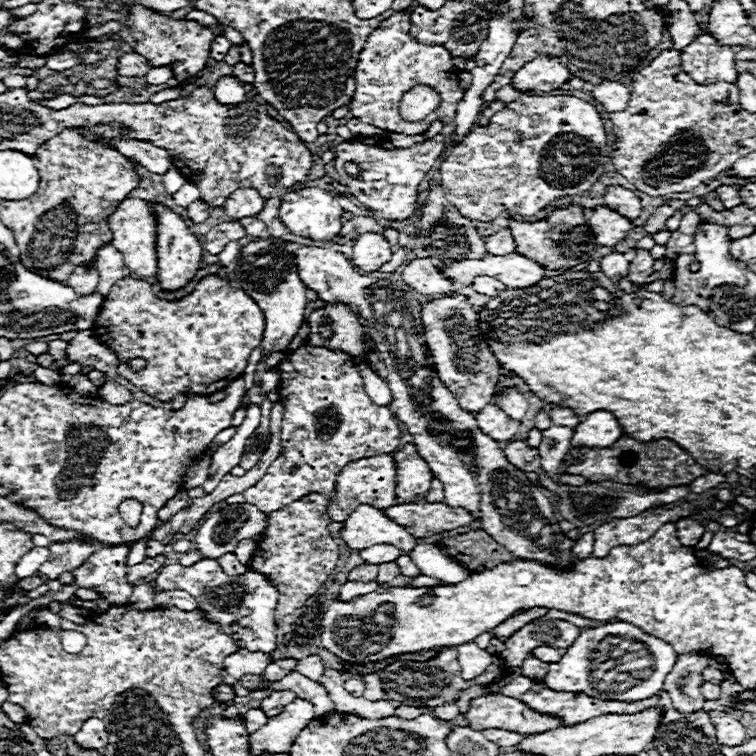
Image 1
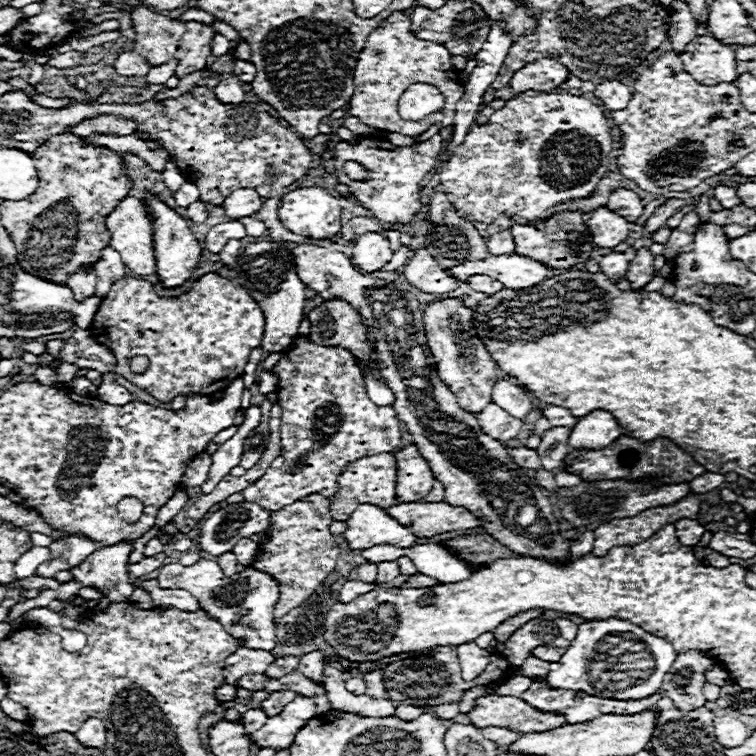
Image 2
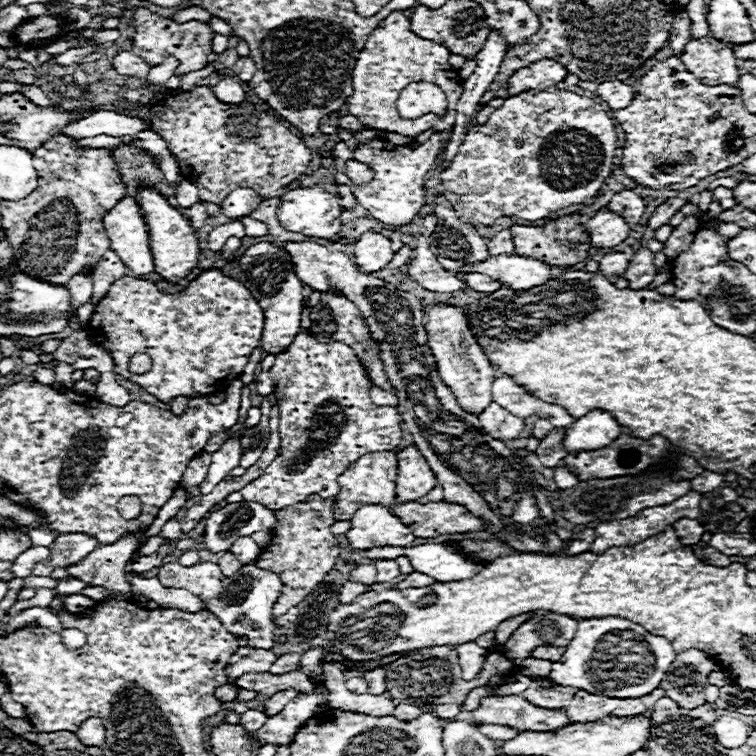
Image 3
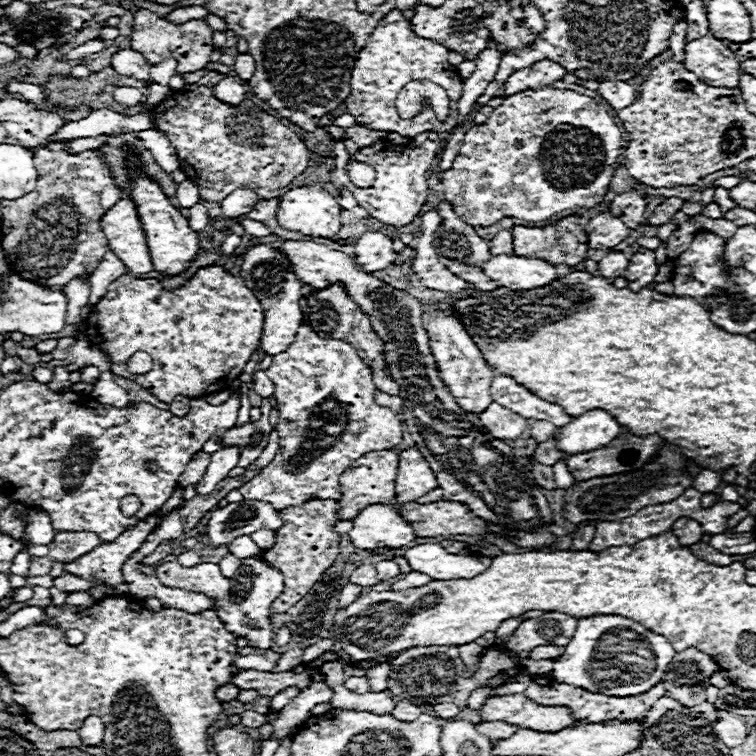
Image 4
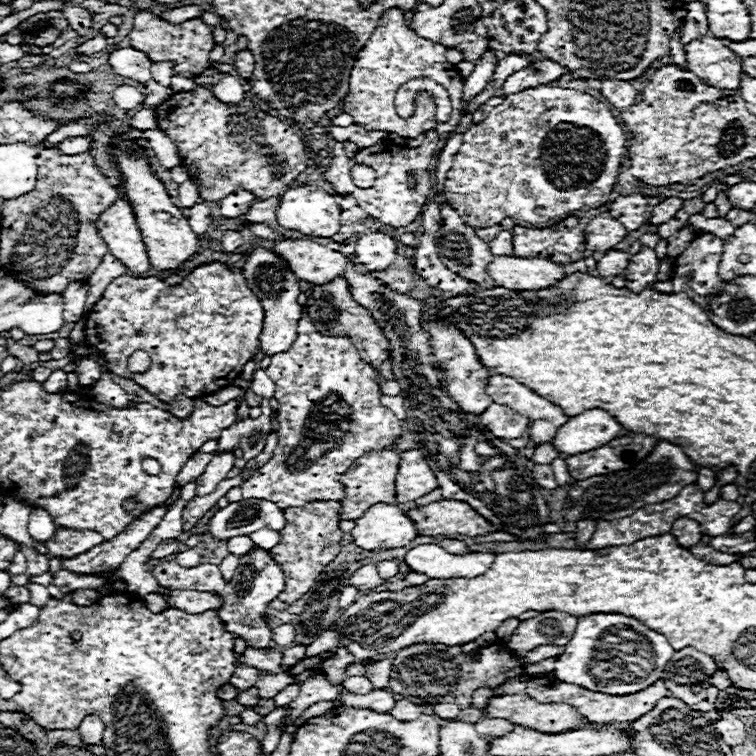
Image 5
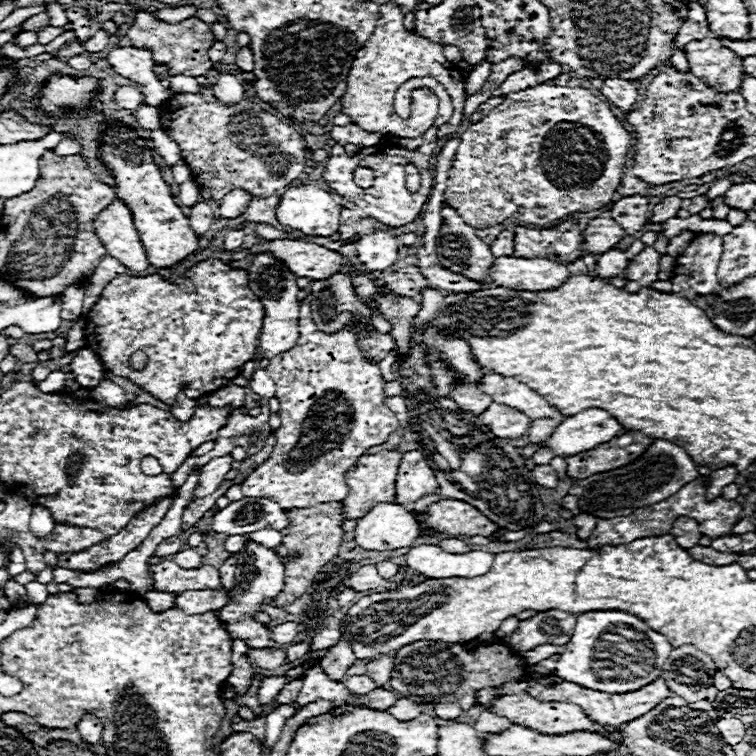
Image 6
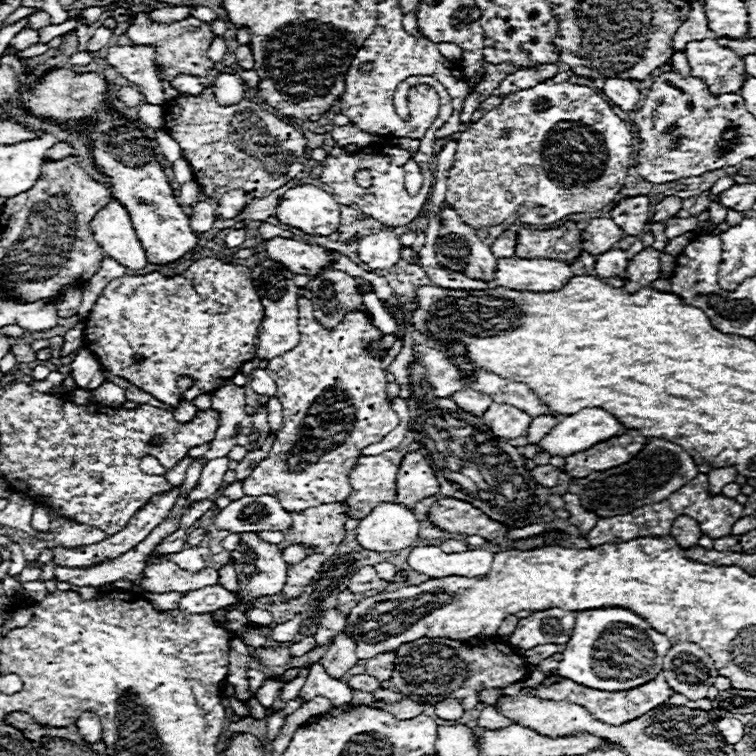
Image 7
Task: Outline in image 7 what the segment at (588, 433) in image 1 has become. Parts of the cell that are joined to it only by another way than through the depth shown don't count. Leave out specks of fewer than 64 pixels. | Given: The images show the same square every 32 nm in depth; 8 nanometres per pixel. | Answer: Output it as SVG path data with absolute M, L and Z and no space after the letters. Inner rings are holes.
M586 408L578 414L564 416L552 428L552 432L542 442L538 442L538 446L552 456L566 458L612 436L618 436L620 432L624 432L624 426L612 414L600 408Z

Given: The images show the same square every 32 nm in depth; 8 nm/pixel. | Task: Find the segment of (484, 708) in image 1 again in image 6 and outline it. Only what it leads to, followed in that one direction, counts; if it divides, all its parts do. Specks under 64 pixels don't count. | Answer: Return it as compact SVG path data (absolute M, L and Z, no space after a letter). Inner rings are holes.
M528 694L498 696L492 700L490 710L508 718L512 724L536 728L536 732L576 732L576 728L604 728L604 732L608 732L606 726L588 720L574 704L538 702Z

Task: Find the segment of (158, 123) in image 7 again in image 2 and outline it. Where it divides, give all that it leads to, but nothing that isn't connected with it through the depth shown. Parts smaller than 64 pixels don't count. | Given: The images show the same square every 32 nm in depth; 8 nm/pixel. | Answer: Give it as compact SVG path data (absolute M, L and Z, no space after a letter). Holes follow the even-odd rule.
M100 116L96 120L86 120L78 126L70 126L68 130L76 132L76 136L84 136L84 138L88 138L90 134L108 134L108 132L118 134L118 136L126 136L136 130L136 124L118 120L114 116Z

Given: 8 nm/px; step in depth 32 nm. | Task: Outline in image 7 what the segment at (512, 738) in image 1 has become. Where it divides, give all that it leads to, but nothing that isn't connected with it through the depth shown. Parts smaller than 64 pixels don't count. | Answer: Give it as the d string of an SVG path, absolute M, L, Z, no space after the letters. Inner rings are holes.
M486 706L482 712L480 712L480 718L478 718L478 728L484 728L484 730L500 730L500 728L506 728L510 726L512 720L508 720L506 716L500 716L492 706Z

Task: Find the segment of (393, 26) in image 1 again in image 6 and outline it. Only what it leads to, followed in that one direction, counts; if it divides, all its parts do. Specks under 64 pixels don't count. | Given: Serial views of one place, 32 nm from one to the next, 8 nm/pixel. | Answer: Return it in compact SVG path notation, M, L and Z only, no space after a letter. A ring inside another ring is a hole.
M384 6L380 12L380 20L376 24L376 32L368 38L368 44L360 48L356 54L356 60L352 64L352 70L348 74L348 92L342 96L342 112L352 118L354 124L368 132L382 132L392 134L398 138L418 138L422 136L432 124L434 118L408 118L402 120L394 112L394 94L400 84L404 84L410 78L422 78L430 76L436 82L440 82L446 92L452 96L454 114L452 118L438 128L438 136L448 136L458 132L460 120L462 120L462 108L464 108L464 76L458 70L456 64L448 62L442 54L442 46L416 36L414 32L408 32L402 24L404 14L396 6Z

